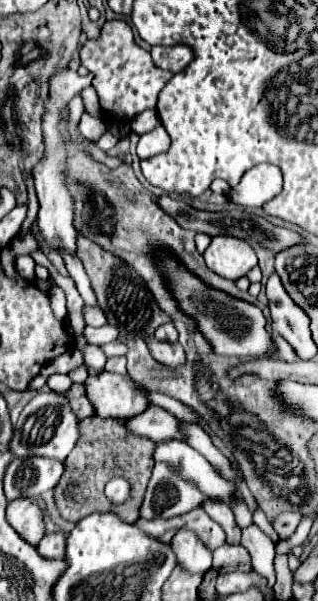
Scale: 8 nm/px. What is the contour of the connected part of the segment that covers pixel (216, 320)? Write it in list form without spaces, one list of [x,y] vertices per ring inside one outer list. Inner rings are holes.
[[[159,259],[159,265],[163,273],[171,279],[171,291],[179,301],[179,307],[183,307],[187,315],[195,315],[199,329],[207,335],[207,339],[211,339],[211,345],[215,347],[217,355],[249,357],[249,355],[263,355],[275,349],[269,333],[265,331],[265,317],[259,307],[239,299],[231,299],[229,295],[223,295],[223,291],[211,291],[209,287],[203,287],[199,279],[183,275],[183,271],[175,267],[175,259]]]

